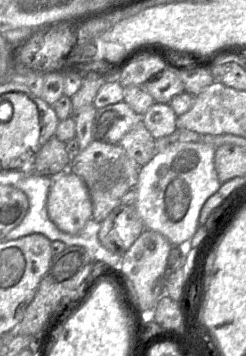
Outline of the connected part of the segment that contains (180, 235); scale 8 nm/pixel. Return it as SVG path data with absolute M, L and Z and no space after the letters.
M197 142L173 143L156 151L151 160L140 166L136 185L137 201L135 208L144 223L145 229L165 236L173 246L191 248L191 241L199 228L199 217L205 202L221 187L215 168L216 147Z

